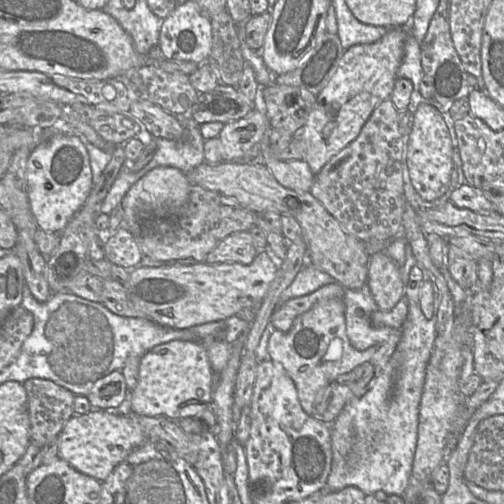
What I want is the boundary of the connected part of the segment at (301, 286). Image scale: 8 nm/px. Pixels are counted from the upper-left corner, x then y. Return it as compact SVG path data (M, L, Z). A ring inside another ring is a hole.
M306 265L297 274L292 283L280 294L277 308L291 298L310 294L334 281L332 276L316 268L314 265Z

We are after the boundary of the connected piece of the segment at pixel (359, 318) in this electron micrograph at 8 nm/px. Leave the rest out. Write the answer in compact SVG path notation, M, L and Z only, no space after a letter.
M367 283L358 289L346 289L343 300L346 307L346 333L355 349L364 351L374 345L380 345L397 330L388 326L372 325L370 315L380 308Z

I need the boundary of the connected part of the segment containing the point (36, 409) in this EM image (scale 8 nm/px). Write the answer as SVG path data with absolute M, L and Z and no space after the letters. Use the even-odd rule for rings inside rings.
M30 378L23 383L27 393L27 410L30 421L31 441L45 446L57 440L67 421L75 415L75 394L51 380Z

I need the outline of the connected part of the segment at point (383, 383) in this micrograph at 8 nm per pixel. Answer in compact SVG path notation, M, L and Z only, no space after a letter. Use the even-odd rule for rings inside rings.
M419 300L418 302L409 301L408 303L408 315L401 328L401 338L397 345L396 351L394 352L395 363L392 367L396 367L396 375L394 372L382 373L379 377L371 382L367 392L359 398L350 398L345 404L344 408L335 419L335 421L329 426L331 443L332 443L332 464L329 477L327 479L327 490L329 491L339 491L348 486L354 486L360 489L365 495L398 495L402 496L406 492L407 488L412 482L411 471L414 459L414 454L417 445L417 435L418 435L418 413L419 413L419 403L421 399L422 389L425 380L426 367L429 362L431 352L433 349L433 344L437 334L437 314L433 314L431 319L426 318L423 313ZM352 447L357 450L357 456L359 455L360 461L356 465L349 464L347 461L348 456L352 452Z

